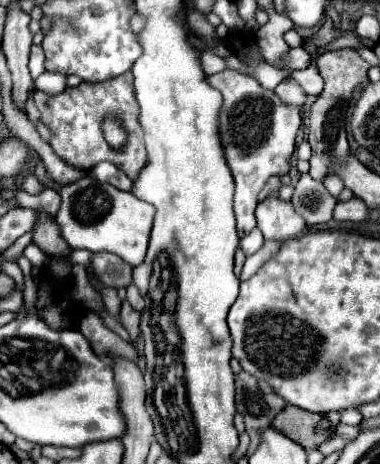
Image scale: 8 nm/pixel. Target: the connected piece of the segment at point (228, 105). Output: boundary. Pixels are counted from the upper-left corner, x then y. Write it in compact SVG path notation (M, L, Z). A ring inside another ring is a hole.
M225 70L208 75L208 83L224 97L220 109L220 143L226 155L226 163L234 175L234 213L236 231L246 235L254 225L254 209L258 205L258 193L272 175L290 171L290 159L294 153L294 139L300 129L300 107L286 105L274 91L264 89L252 75L235 70ZM240 137L240 149L238 149Z

